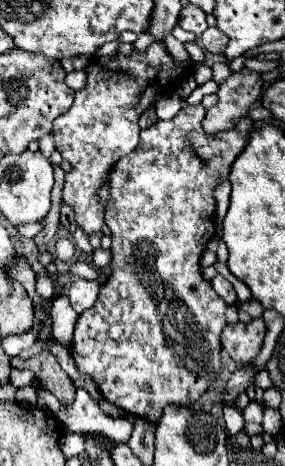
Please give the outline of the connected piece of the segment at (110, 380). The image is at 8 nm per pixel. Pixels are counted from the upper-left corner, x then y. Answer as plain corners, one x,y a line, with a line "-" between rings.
202,105
182,107
174,119
158,121
140,131
136,151
118,159
110,173
110,203
106,205
106,225
112,231
112,275
102,285
94,307
78,317
70,345
76,367
96,381
104,399
152,423
160,419
168,403
194,405
220,369
220,333
226,327
226,303
202,277
200,257
216,231
212,189
218,177
228,177
230,165
246,145
252,119
242,119
236,123
236,131
228,131
220,139
204,139
200,127
204,111

